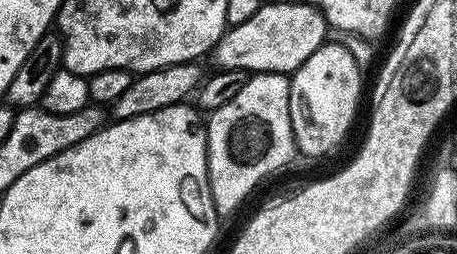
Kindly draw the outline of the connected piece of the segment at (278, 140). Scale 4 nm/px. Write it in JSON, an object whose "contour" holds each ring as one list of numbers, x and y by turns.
{"contour":[[257,73,221,107,212,108,207,119,209,136,209,188,218,216,229,215,268,175,273,175,295,155,291,117,289,116,289,79,281,73]]}

